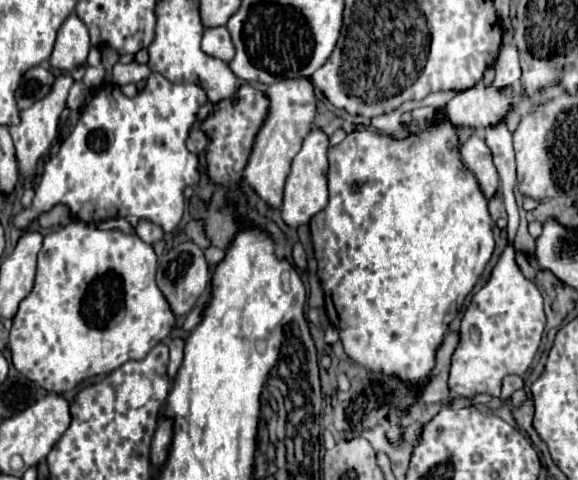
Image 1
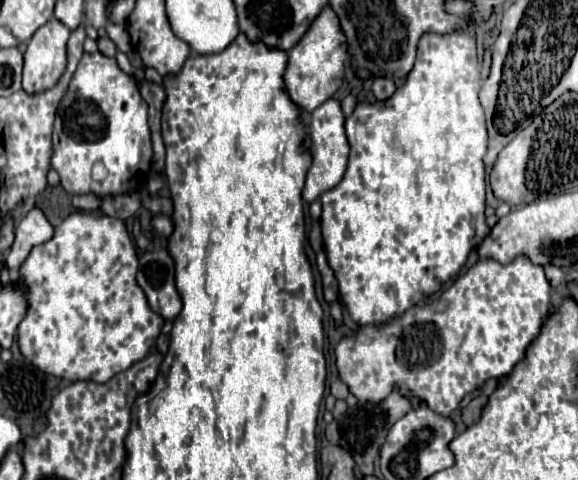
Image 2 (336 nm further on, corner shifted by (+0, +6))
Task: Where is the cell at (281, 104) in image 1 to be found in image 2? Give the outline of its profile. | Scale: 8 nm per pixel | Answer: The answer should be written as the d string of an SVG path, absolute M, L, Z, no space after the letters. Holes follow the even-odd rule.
M327 6L315 18L307 34L301 38L301 42L289 52L287 70L283 74L287 94L303 114L311 114L317 106L321 106L325 100L329 100L339 90L343 82L345 60L347 60L347 42L339 28L335 12Z

